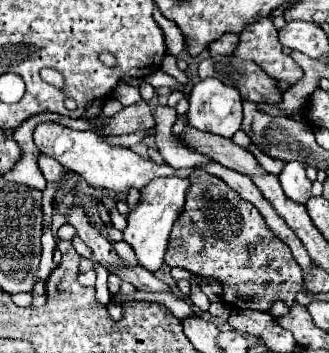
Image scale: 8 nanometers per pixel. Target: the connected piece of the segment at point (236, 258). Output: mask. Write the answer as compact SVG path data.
M196 169L188 181L190 189L184 211L170 233L170 245L164 257L166 265L218 281L222 285L220 299L236 311L254 309L268 313L276 301L290 307L302 289L302 269L288 245L268 229L258 209L222 179Z

